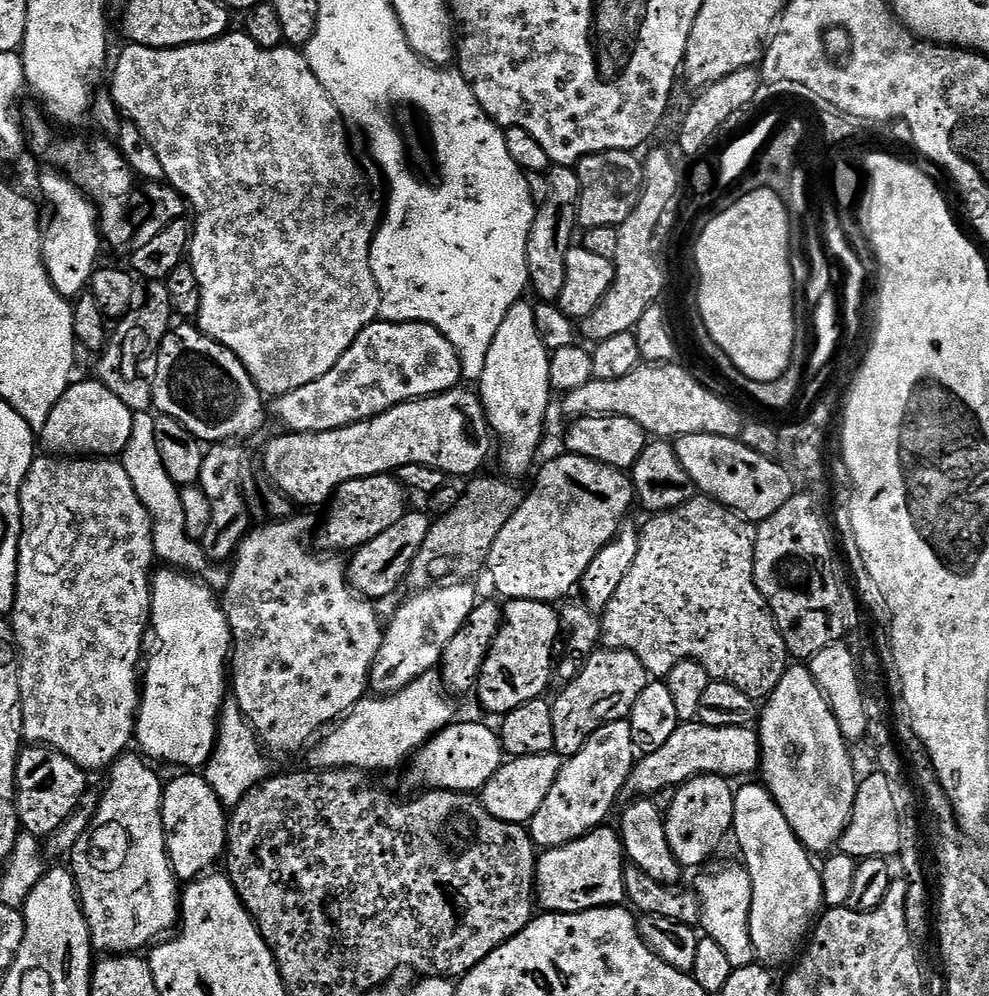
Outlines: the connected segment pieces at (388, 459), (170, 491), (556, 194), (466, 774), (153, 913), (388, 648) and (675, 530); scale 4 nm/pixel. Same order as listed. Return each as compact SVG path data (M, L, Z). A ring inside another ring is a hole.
M457 386L449 392L426 396L423 400L408 400L405 404L399 404L378 414L372 420L363 420L338 430L329 432L285 431L285 436L276 436L265 446L264 472L268 475L269 482L278 491L285 492L294 503L305 504L308 508L316 508L319 504L324 503L327 505L333 499L337 489L344 483L370 475L392 474L410 463L420 463L437 468L449 477L475 477L492 452L494 433L488 424L488 415L484 412L484 403L481 402L479 395L473 389L471 392L470 389L464 387L468 386Z
M138 412L133 415L131 438L124 453L122 463L136 487L138 498L146 506L152 519L152 541L156 551L156 560L189 573L197 578L203 577L210 567L210 561L204 552L203 543L186 534L186 514L182 514L180 488L166 472L162 456L158 450L155 415L152 412Z
M560 166L551 173L549 198L536 209L532 233L528 239L528 279L531 291L540 295L544 302L559 301L562 286L566 286L566 254L573 247L572 231L577 231L576 202L580 195L580 183L575 171Z
M468 720L465 724L453 722L437 732L411 757L407 765L408 773L404 784L412 790L435 790L437 792L479 793L494 778L494 774L505 763L506 753L500 744L500 734L495 727L475 724Z
M132 755L119 756L110 765L112 777L104 792L99 793L100 805L96 817L70 853L70 871L76 878L76 891L80 894L92 947L100 954L139 953L144 950L140 948L147 949L153 942L171 933L178 920L178 881L172 872L172 863L168 861L168 849L164 846L164 784L156 777L152 769L155 767L143 755Z
M441 582L411 593L412 597L397 610L396 617L387 621L384 641L378 650L378 658L374 658L368 683L377 697L400 692L441 663L443 651L451 638L463 628L477 606L478 596L474 585L472 582Z
M697 494L692 499L686 501L681 508L675 508L669 512L661 512L648 518L638 532L636 545L638 554L634 554L634 566L626 570L626 578L618 585L618 591L614 593L614 598L604 607L602 619L600 621L600 638L605 648L621 648L627 652L633 652L642 662L642 666L652 678L667 678L670 670L678 666L678 662L683 660L697 660L708 672L713 680L725 680L730 686L738 686L738 690L745 692L750 699L763 702L768 695L782 682L782 674L790 667L790 653L782 634L776 625L776 619L772 617L771 610L768 609L766 598L756 585L754 578L754 554L756 553L756 529L755 523L744 519L738 512L733 512L731 508L724 507L718 501L713 500L703 494Z

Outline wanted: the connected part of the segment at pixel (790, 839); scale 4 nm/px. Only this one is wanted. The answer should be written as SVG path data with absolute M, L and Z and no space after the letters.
M763 783L746 785L741 792L739 789L735 793L735 798L736 817L732 819L732 832L741 854L748 859L746 869L753 888L749 910L752 949L761 965L784 964L797 955L796 947L805 943L814 921L821 915L824 904L821 873L817 865L812 865L813 857L792 832Z

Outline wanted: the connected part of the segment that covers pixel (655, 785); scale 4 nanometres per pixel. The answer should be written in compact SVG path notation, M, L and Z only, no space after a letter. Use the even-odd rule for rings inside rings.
M682 722L670 739L649 756L641 755L632 765L626 792L632 798L651 798L666 786L679 786L695 776L744 776L760 767L760 737L755 727L706 726Z

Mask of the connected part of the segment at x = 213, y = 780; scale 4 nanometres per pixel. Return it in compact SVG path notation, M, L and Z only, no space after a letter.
M234 698L225 699L224 705L220 707L216 748L202 772L214 794L224 805L234 806L250 789L268 779L270 769L267 758L255 730L241 714L238 702Z

